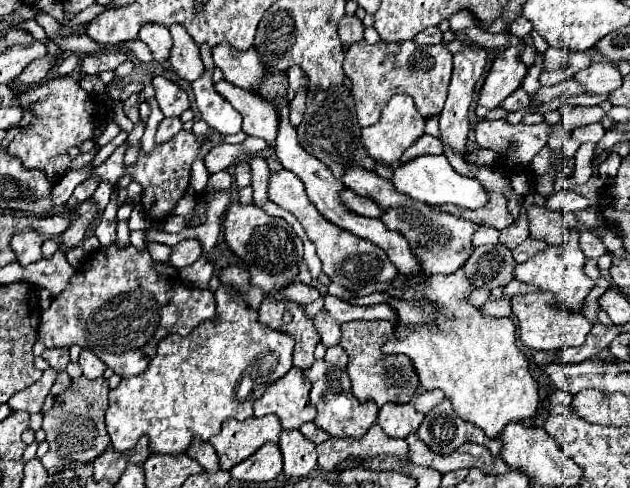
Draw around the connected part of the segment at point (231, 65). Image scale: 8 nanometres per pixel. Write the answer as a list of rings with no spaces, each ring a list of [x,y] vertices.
[[[217,45],[217,49],[213,49],[213,61],[215,67],[223,71],[223,79],[231,85],[257,93],[259,85],[263,83],[265,67],[261,65],[253,47],[245,53],[237,53],[235,49],[229,49],[229,45]]]

